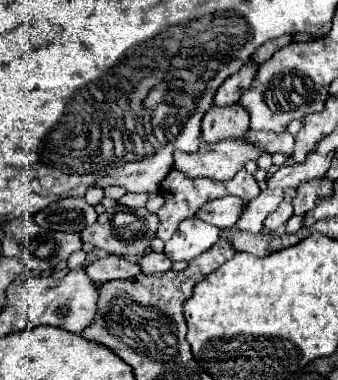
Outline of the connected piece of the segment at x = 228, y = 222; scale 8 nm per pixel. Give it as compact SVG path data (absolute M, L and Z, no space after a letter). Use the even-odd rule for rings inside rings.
M223 197L211 201L209 205L203 205L197 211L197 217L219 229L229 229L235 227L235 221L239 221L239 213L243 213L243 205L247 205L247 201L239 201L239 197Z

